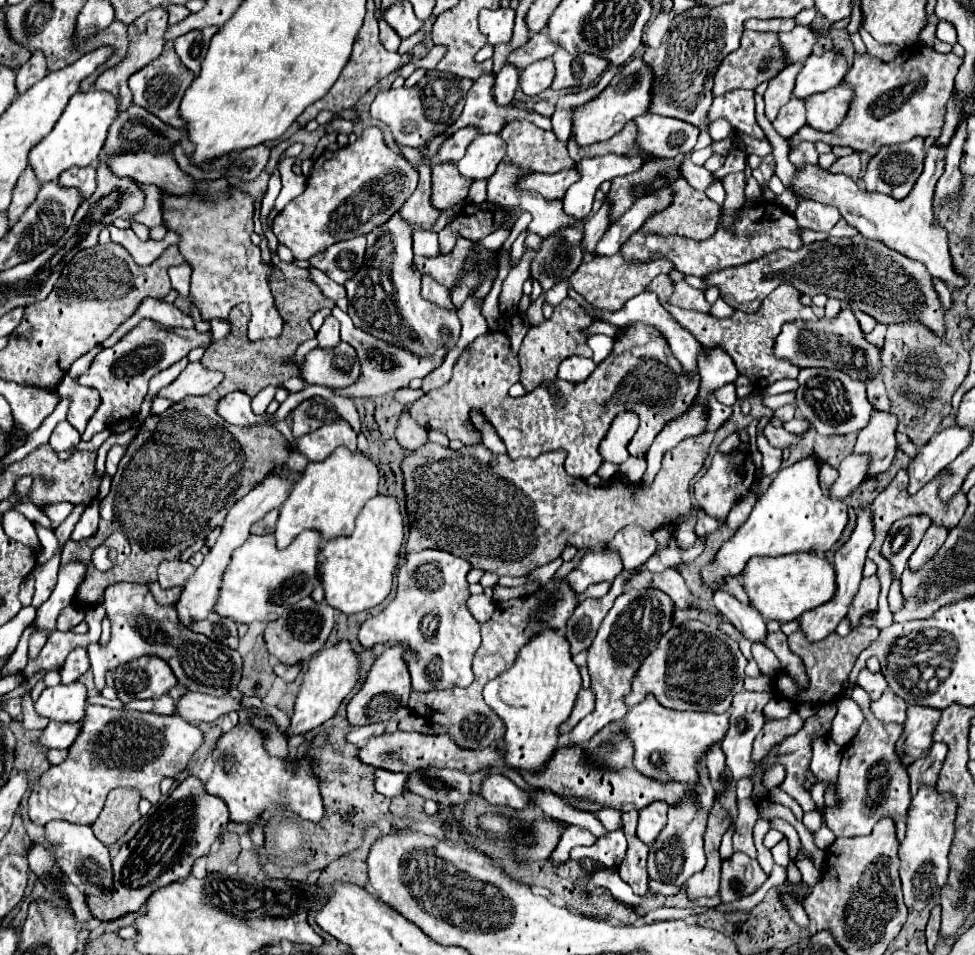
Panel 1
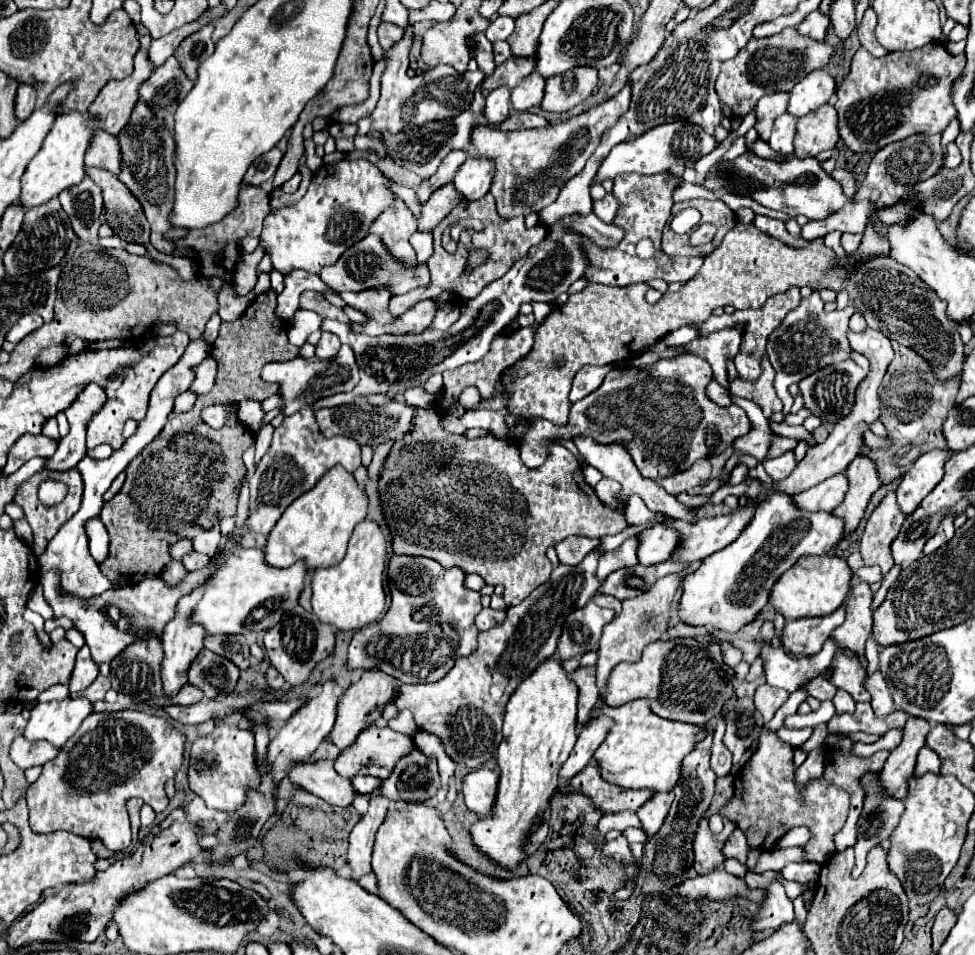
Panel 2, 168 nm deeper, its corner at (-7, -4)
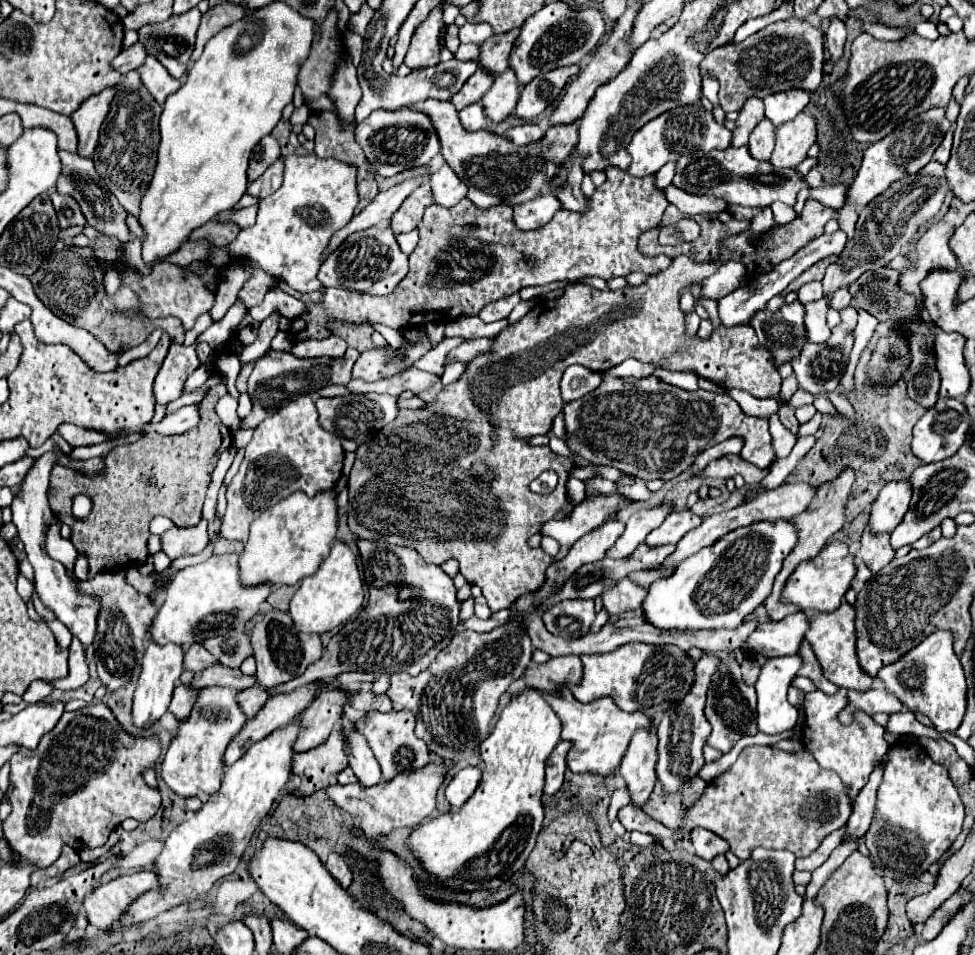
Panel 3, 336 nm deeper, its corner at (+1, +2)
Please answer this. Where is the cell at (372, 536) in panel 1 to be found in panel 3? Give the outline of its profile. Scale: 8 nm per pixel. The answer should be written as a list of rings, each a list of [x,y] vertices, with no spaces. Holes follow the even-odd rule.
[[[336,540],[330,556],[320,564],[318,572],[304,578],[300,590],[290,602],[290,616],[308,634],[324,634],[336,626],[356,618],[364,608],[364,580],[360,574],[360,554],[342,540]]]

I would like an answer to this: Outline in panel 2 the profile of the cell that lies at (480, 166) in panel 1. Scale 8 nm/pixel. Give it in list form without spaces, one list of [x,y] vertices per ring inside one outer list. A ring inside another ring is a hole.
[[[468,158],[458,168],[452,184],[464,200],[472,202],[472,200],[480,200],[488,192],[492,176],[494,176],[494,164],[490,164],[490,160]]]

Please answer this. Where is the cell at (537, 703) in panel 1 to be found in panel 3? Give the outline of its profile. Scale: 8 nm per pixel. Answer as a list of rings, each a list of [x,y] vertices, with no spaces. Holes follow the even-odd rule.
[[[526,686],[522,692],[510,696],[506,706],[500,712],[500,718],[492,730],[492,734],[482,742],[482,760],[484,772],[482,780],[472,794],[472,798],[458,810],[450,810],[424,822],[418,826],[410,836],[410,848],[420,858],[422,866],[438,876],[438,880],[446,888],[456,890],[480,890],[480,888],[498,888],[502,882],[510,880],[530,856],[536,836],[542,828],[544,820],[544,770],[546,770],[546,756],[552,754],[554,746],[560,742],[560,722],[558,714],[550,708],[544,696],[536,690]]]

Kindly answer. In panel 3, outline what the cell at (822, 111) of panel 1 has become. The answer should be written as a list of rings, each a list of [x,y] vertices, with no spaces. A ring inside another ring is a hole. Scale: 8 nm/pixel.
[[[804,110],[798,118],[778,126],[776,132],[776,148],[772,152],[770,162],[778,168],[798,166],[806,156],[812,144],[816,144],[816,118],[812,112]]]

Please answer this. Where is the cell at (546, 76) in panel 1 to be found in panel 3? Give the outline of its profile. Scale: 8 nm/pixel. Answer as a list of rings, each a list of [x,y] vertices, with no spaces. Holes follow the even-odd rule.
[[[508,68],[504,70],[492,84],[492,88],[482,96],[480,104],[486,110],[486,116],[492,122],[504,120],[508,114],[514,112],[518,98],[520,98],[522,86],[518,86],[518,80],[514,78],[514,72]]]

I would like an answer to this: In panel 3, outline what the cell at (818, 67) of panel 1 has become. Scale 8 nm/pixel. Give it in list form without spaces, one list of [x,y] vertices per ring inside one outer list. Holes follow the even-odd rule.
[[[786,90],[786,92],[770,94],[764,98],[766,118],[772,120],[774,126],[780,126],[796,118],[796,114],[800,114],[808,102],[810,102],[808,90]]]

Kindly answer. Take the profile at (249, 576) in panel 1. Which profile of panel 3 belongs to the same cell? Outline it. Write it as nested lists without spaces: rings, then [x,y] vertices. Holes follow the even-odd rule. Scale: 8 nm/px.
[[[220,554],[208,558],[204,564],[188,566],[178,570],[178,574],[166,586],[166,600],[160,606],[160,614],[152,620],[150,638],[158,644],[180,644],[182,648],[192,646],[194,642],[204,642],[212,636],[222,636],[228,630],[252,620],[260,606],[268,600],[272,588],[268,584],[242,586],[238,574],[240,554]]]

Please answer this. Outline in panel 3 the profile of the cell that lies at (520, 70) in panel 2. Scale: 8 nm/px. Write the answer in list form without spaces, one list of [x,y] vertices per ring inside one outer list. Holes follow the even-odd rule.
[[[476,70],[466,84],[462,86],[462,90],[452,98],[456,110],[462,110],[464,106],[478,102],[478,98],[482,98],[482,94],[486,94],[486,90],[490,90],[490,82],[494,82],[494,74],[486,74],[486,70]]]

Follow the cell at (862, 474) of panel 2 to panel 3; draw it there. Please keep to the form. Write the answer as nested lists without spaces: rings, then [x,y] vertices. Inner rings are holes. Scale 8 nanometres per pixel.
[[[844,468],[838,478],[834,478],[832,482],[824,482],[820,488],[818,488],[818,496],[814,498],[814,502],[810,504],[810,508],[804,512],[804,514],[798,514],[792,518],[792,522],[798,526],[800,530],[800,538],[798,538],[798,546],[792,550],[792,554],[784,560],[784,568],[782,572],[776,576],[773,584],[770,596],[765,600],[764,605],[766,607],[770,620],[780,621],[783,617],[794,614],[800,609],[793,604],[784,604],[781,601],[781,593],[786,583],[786,578],[789,578],[790,574],[794,572],[794,568],[802,562],[802,560],[810,560],[814,558],[828,542],[828,538],[832,534],[836,534],[844,524],[846,524],[846,502],[848,502],[848,496],[850,496],[850,486],[854,484],[854,470],[850,468]]]

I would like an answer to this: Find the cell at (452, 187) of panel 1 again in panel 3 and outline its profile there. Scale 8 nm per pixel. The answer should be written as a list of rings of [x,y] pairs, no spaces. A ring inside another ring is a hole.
[[[424,182],[418,190],[414,190],[406,202],[400,206],[400,210],[392,216],[392,232],[394,234],[402,234],[402,232],[410,232],[414,228],[418,228],[418,222],[422,220],[424,210],[434,204],[434,200],[430,198],[430,184]]]

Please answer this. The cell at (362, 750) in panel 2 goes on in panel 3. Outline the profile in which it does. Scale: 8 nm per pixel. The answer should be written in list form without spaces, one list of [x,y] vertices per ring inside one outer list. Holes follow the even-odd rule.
[[[334,728],[324,744],[294,754],[292,772],[302,778],[302,786],[294,790],[294,794],[306,796],[330,784],[336,784],[336,776],[346,766],[348,766],[346,738],[342,738],[342,728]]]

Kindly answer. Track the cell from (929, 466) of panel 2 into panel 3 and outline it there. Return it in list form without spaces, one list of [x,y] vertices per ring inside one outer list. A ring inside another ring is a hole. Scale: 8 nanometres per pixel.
[[[910,480],[888,482],[872,504],[870,526],[874,532],[892,532],[904,518],[910,504]]]

